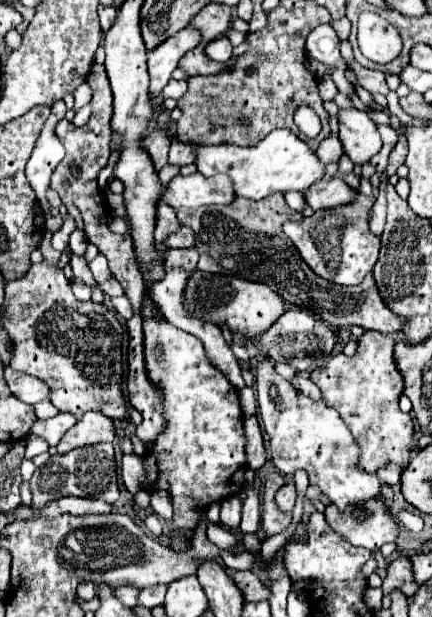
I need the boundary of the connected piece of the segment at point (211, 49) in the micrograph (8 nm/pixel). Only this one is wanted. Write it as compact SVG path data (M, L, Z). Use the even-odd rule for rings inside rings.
M218 37L214 41L210 41L206 45L206 55L214 61L220 61L220 63L226 63L230 57L232 57L232 45L228 41L228 37Z

